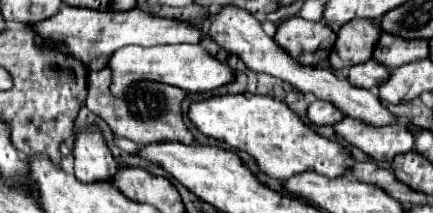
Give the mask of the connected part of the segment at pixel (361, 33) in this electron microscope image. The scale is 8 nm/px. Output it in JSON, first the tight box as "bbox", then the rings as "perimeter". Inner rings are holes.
{"bbox":[329,19,381,71],"perimeter":[[[353,19],[337,31],[337,41],[329,53],[333,69],[341,71],[351,65],[369,61],[373,47],[381,35],[381,27],[373,19]]]}

